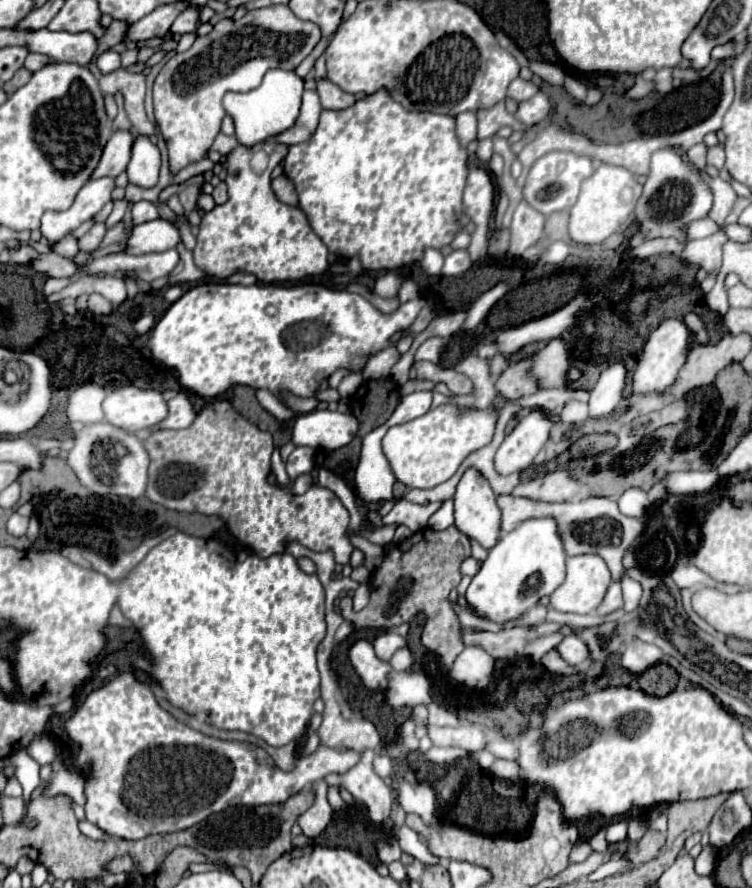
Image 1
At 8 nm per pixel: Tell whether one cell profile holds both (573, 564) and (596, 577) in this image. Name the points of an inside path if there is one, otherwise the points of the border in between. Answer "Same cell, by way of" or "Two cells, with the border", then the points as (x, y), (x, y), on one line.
Same cell, by way of (593, 577)

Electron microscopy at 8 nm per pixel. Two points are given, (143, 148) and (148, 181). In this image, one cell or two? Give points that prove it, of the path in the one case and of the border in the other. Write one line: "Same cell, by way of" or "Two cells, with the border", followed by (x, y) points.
Same cell, by way of (149, 180)

